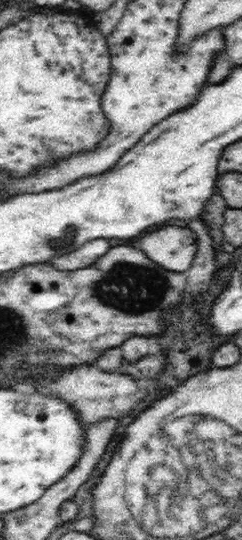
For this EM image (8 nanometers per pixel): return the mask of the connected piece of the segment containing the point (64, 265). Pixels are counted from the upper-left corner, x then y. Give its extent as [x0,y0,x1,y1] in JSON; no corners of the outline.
[47,239,111,271]

